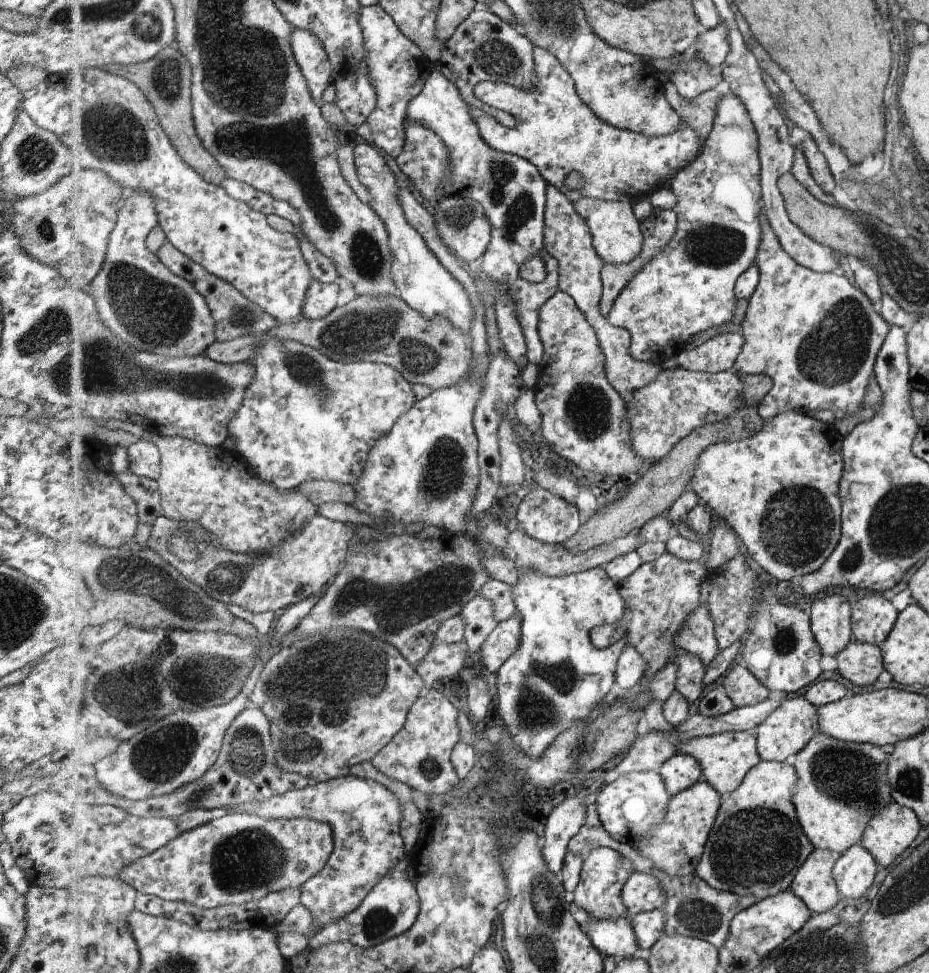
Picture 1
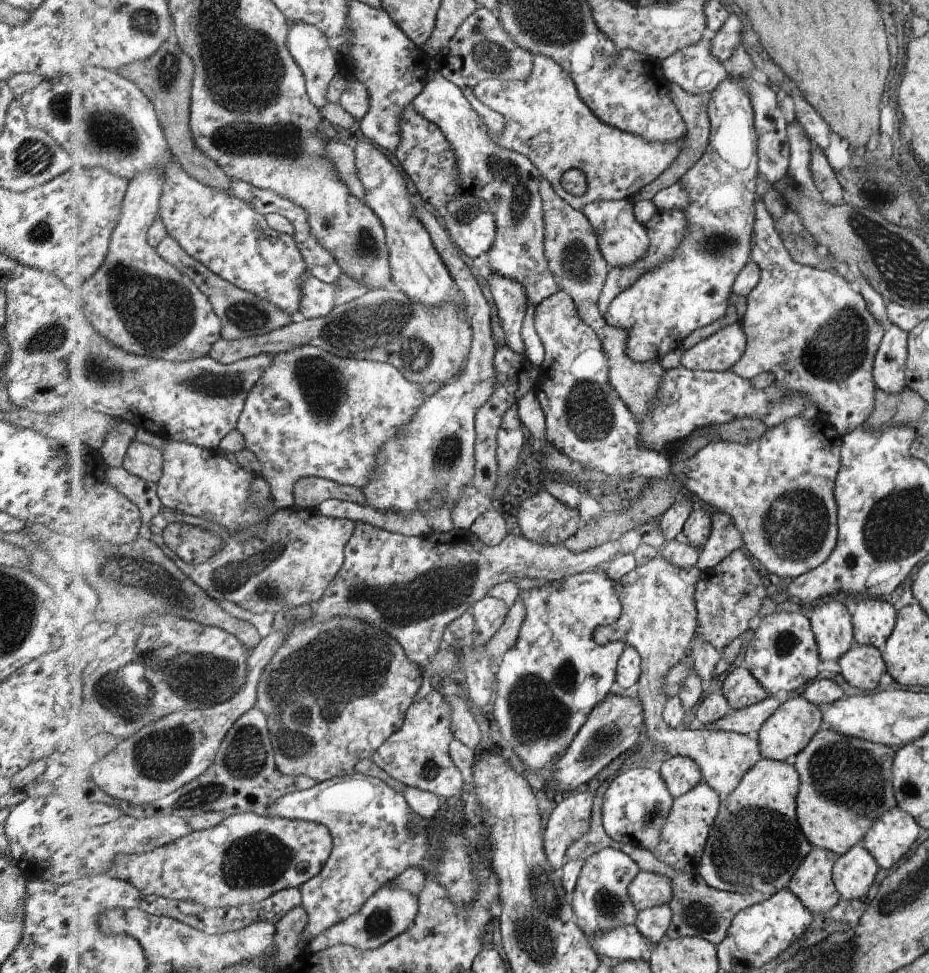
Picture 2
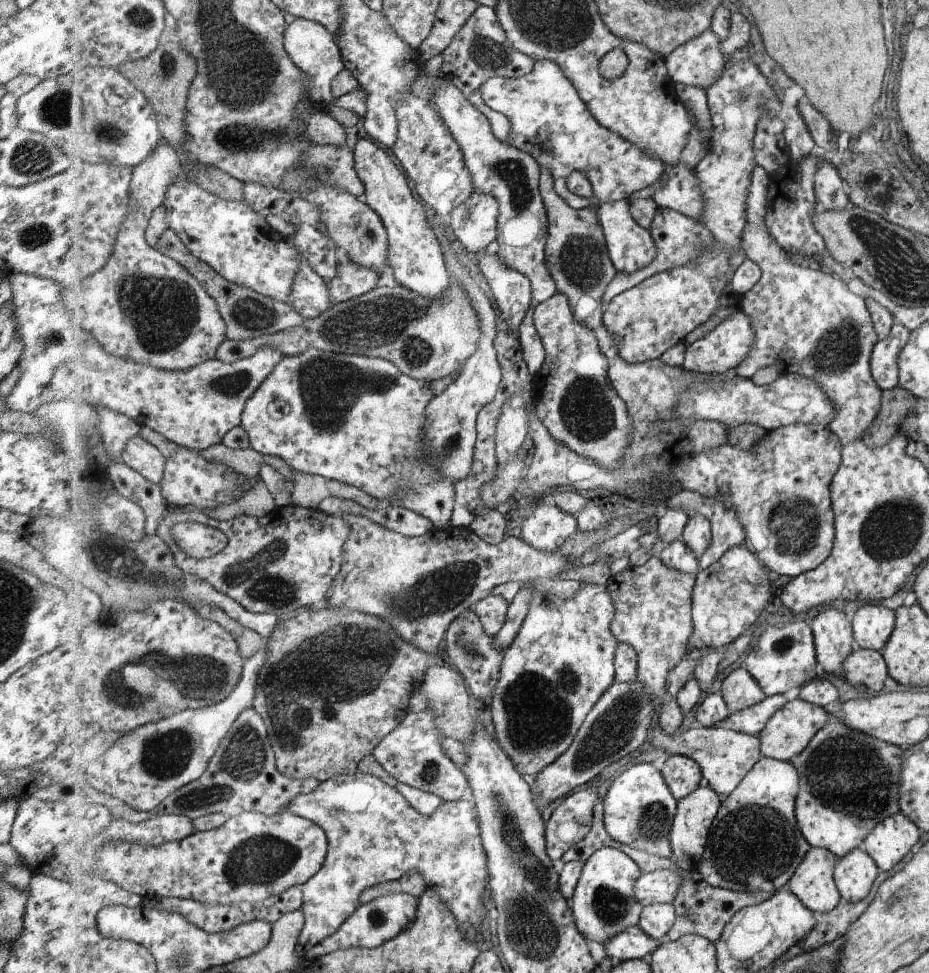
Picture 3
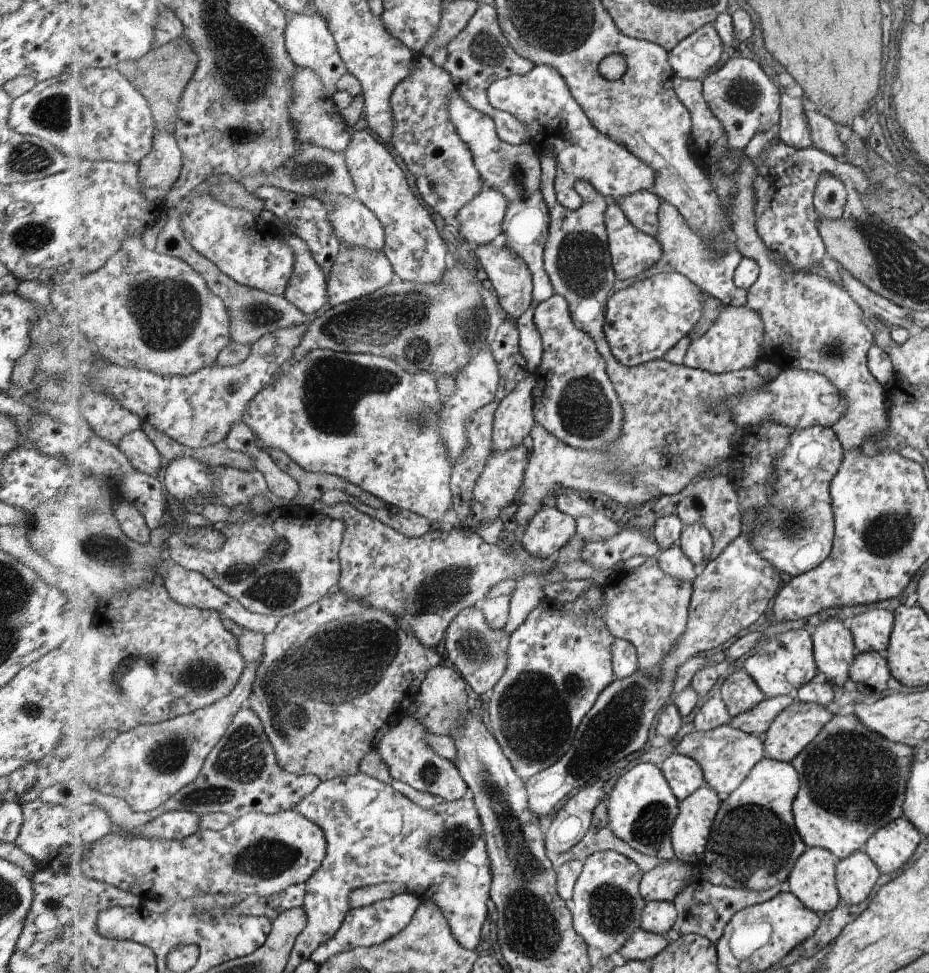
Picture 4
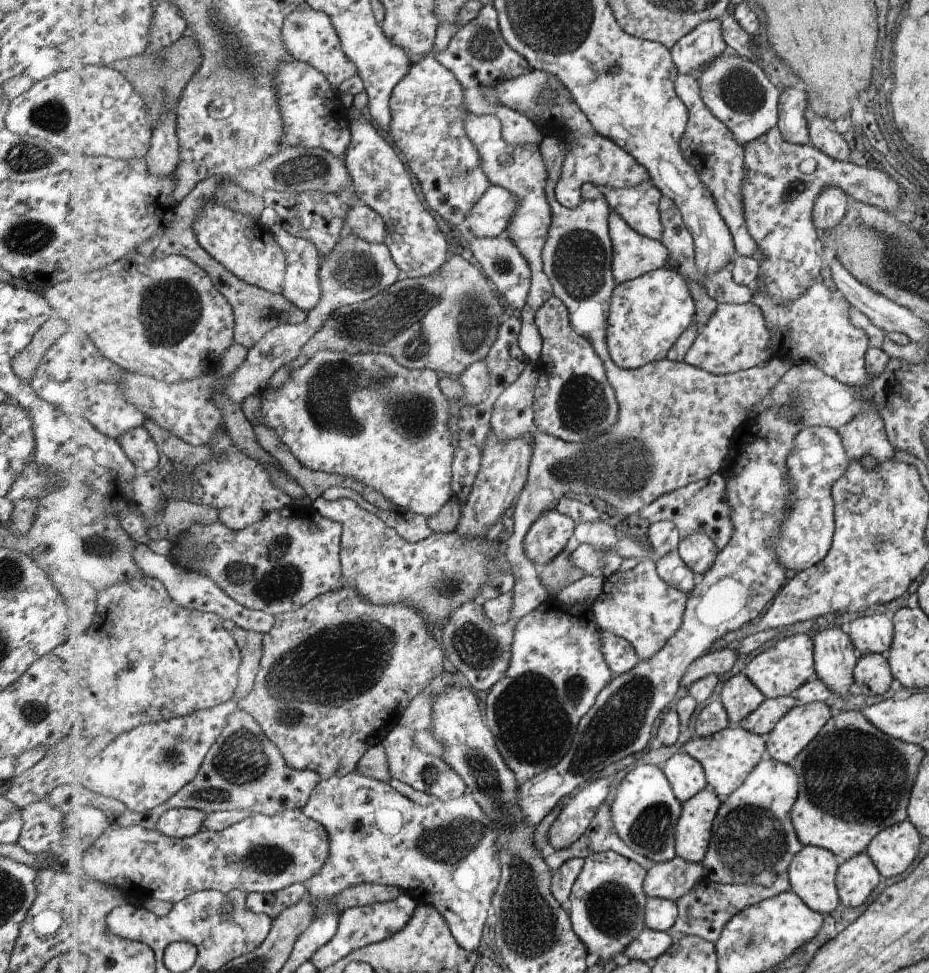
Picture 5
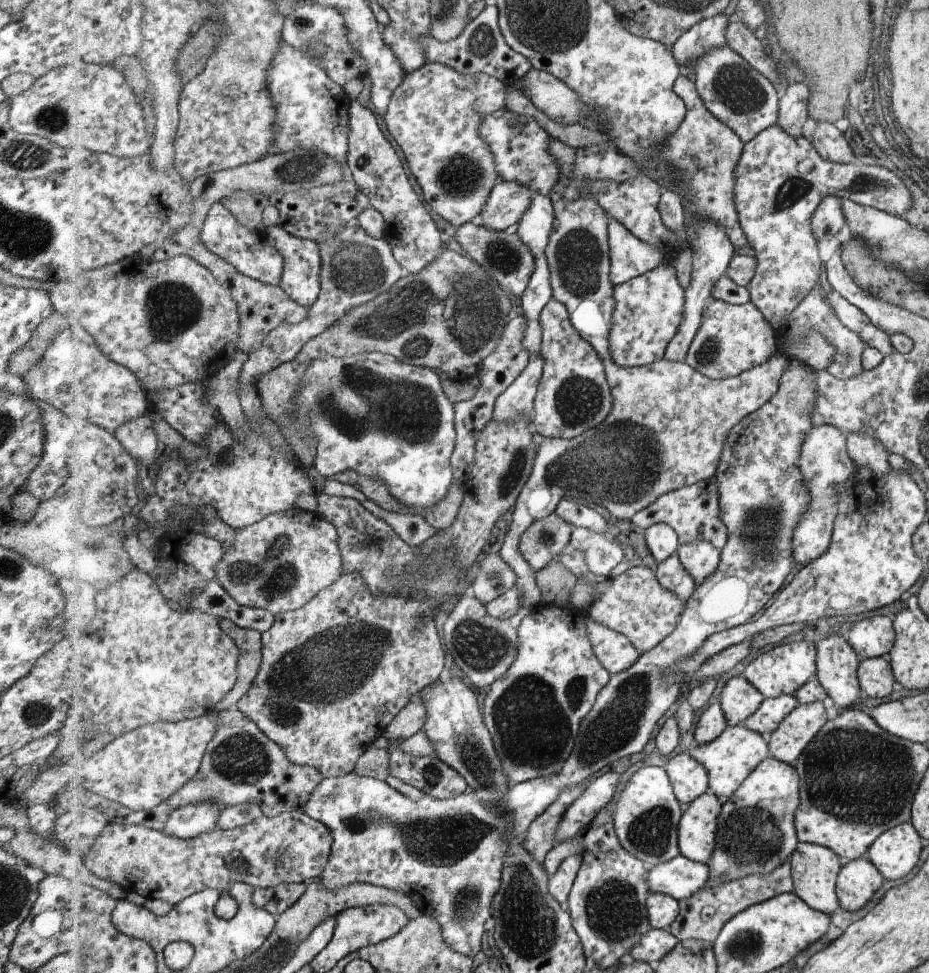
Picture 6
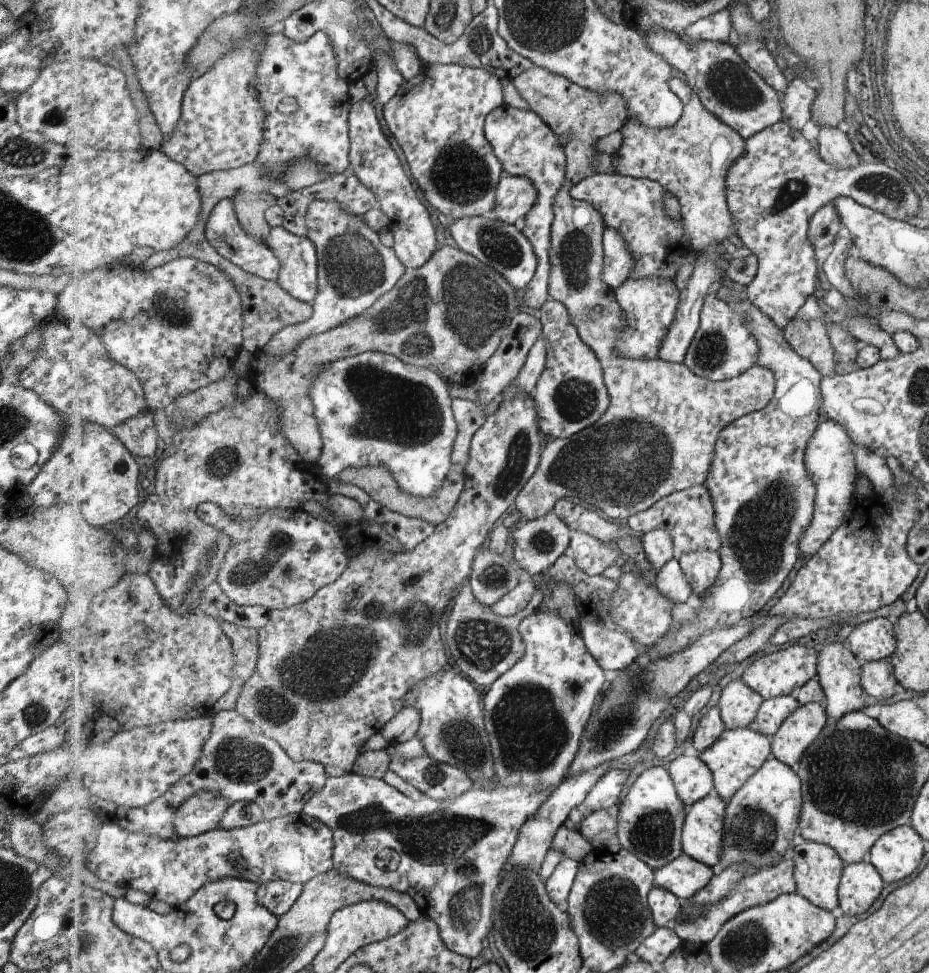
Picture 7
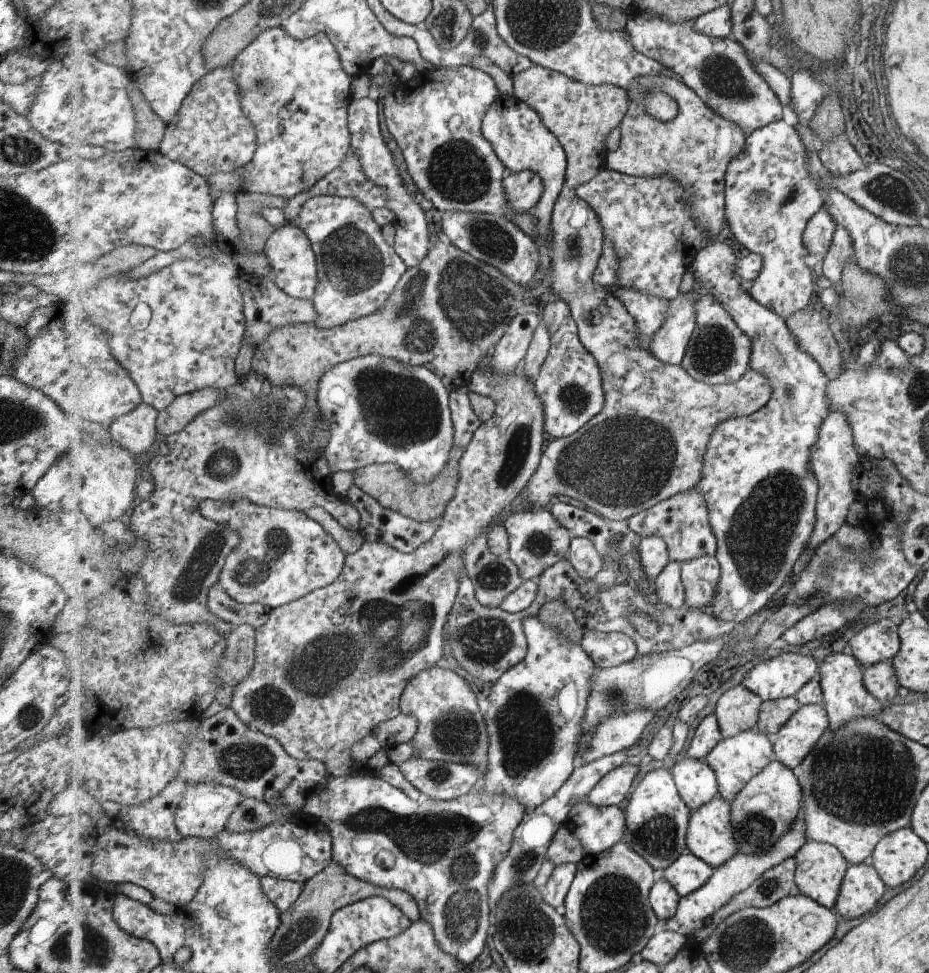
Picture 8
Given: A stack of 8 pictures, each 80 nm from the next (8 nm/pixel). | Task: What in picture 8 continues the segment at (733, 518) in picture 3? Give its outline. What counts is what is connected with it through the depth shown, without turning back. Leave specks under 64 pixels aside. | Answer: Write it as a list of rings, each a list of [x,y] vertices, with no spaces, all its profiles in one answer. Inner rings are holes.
[[[694,490],[679,493],[670,499],[656,504],[653,508],[638,512],[629,520],[631,530],[645,537],[658,536],[666,540],[671,561],[681,563],[709,555],[715,557],[718,551],[718,538],[711,526],[706,497]]]

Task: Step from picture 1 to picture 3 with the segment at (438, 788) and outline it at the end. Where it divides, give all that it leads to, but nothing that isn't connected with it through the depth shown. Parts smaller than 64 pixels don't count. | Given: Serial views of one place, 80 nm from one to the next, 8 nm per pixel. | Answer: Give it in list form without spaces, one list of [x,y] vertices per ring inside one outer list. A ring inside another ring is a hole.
[[[425,708],[418,713],[409,713],[407,718],[382,740],[373,755],[400,783],[435,793],[444,801],[459,801],[470,784],[466,773],[445,752],[442,743],[444,738],[444,734],[437,728],[434,712]]]

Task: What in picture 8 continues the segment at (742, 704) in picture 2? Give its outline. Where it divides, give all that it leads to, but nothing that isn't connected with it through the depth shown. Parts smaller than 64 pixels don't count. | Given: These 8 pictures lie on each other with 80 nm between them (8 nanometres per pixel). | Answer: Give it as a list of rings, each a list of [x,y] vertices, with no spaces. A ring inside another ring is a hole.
[[[737,685],[717,702],[717,720],[724,738],[737,736],[758,726],[764,700],[751,689]]]

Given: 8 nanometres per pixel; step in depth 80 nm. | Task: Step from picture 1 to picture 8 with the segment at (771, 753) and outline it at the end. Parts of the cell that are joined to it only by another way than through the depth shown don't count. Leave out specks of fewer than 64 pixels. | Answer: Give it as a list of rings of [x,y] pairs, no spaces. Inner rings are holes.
[[[822,704],[801,705],[794,717],[773,737],[774,751],[777,760],[786,764],[790,769],[797,768],[805,758],[818,746],[817,742],[830,728],[830,717]]]

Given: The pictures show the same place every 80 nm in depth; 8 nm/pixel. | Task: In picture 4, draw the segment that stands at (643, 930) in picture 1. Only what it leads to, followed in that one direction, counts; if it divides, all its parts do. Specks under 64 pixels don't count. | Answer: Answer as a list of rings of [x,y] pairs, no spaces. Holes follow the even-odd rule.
[[[649,901],[642,917],[643,929],[667,936],[677,922],[678,910],[674,901]]]

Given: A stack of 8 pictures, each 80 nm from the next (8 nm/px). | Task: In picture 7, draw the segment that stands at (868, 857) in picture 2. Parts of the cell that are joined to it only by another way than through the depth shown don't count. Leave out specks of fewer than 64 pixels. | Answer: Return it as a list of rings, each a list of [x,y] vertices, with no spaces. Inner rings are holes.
[[[868,859],[848,863],[839,887],[839,913],[849,916],[865,914],[885,890],[882,873]]]

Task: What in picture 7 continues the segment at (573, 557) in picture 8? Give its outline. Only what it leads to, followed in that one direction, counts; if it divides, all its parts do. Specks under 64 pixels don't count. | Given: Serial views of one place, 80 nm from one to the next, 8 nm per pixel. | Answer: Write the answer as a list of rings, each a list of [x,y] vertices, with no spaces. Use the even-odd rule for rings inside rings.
[[[581,531],[572,532],[570,547],[579,570],[584,570],[592,577],[602,575],[619,554],[614,544],[605,544]]]

